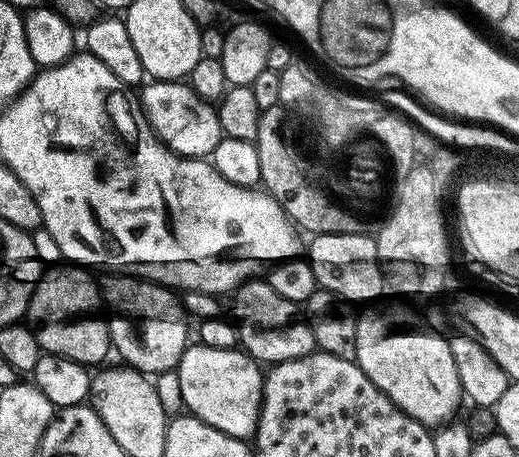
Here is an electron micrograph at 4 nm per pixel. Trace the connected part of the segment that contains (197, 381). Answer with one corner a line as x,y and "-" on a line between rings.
194,342
180,358
176,371
183,405
193,415
229,436
250,438
257,433
264,372
249,354
233,348
212,350
212,346

